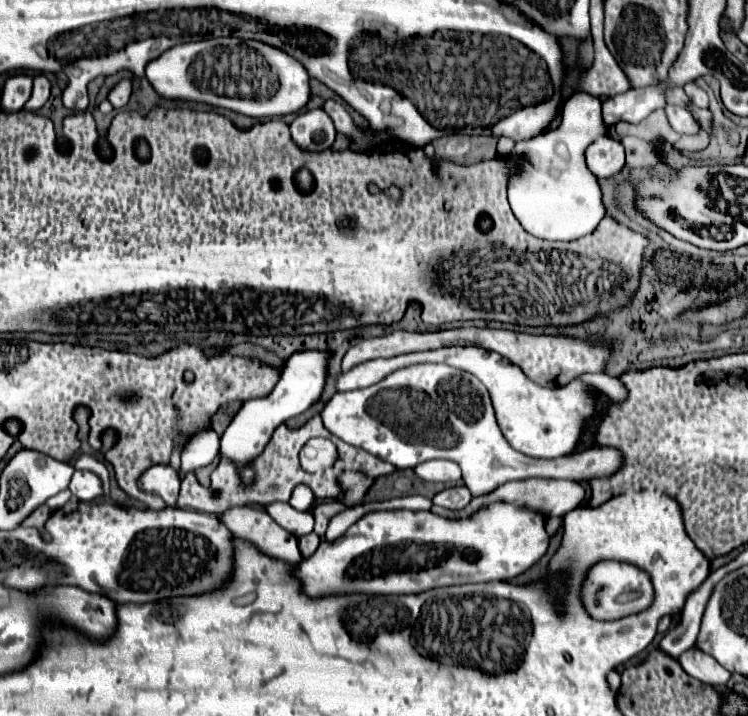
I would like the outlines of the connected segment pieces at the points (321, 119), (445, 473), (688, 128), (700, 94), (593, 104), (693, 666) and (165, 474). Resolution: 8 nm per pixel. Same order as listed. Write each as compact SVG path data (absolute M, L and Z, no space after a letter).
M323 108L299 114L291 124L293 140L307 150L327 150L335 141L335 126Z
M431 460L413 470L425 482L457 482L462 478L459 466L449 460Z
M665 104L665 114L667 114L669 124L673 126L675 132L679 132L679 134L697 134L699 124L695 124L695 118L691 116L689 110Z
M687 82L687 84L685 84L685 92L687 92L689 100L691 100L695 106L699 106L699 108L707 108L707 104L709 104L707 94L705 94L705 90L701 90L695 82Z
M575 92L563 104L563 122L557 130L513 146L509 158L515 158L519 172L511 174L507 194L513 214L529 234L543 240L575 240L597 228L605 208L597 178L585 166L585 146L603 134L607 128L601 120L601 100Z
M695 646L689 648L685 654L681 654L677 660L679 660L681 668L683 668L689 676L693 676L693 678L697 678L699 682L709 684L709 686L713 686L713 688L725 686L727 680L729 680L729 676L731 676L713 656L705 654L703 650L699 650L699 648L695 648Z
M153 466L149 468L141 480L139 480L141 490L153 492L165 500L167 506L177 504L177 494L179 494L179 474L171 466Z

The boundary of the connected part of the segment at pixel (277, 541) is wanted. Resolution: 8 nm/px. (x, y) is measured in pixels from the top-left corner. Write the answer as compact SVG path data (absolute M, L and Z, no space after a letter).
M235 506L219 514L219 520L237 536L251 540L261 548L261 552L299 564L303 560L297 538L283 530L265 510L251 506Z

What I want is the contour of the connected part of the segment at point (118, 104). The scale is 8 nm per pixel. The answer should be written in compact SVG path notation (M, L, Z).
M121 80L117 82L111 92L109 92L109 102L115 106L115 108L123 108L127 102L129 102L129 96L131 96L131 80Z

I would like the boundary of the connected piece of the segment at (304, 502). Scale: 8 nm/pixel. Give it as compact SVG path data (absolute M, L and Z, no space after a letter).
M299 484L299 486L293 490L291 498L289 498L289 504L291 504L295 510L309 510L309 508L313 506L313 502L315 502L313 492L311 492L307 486L303 486L303 484Z

